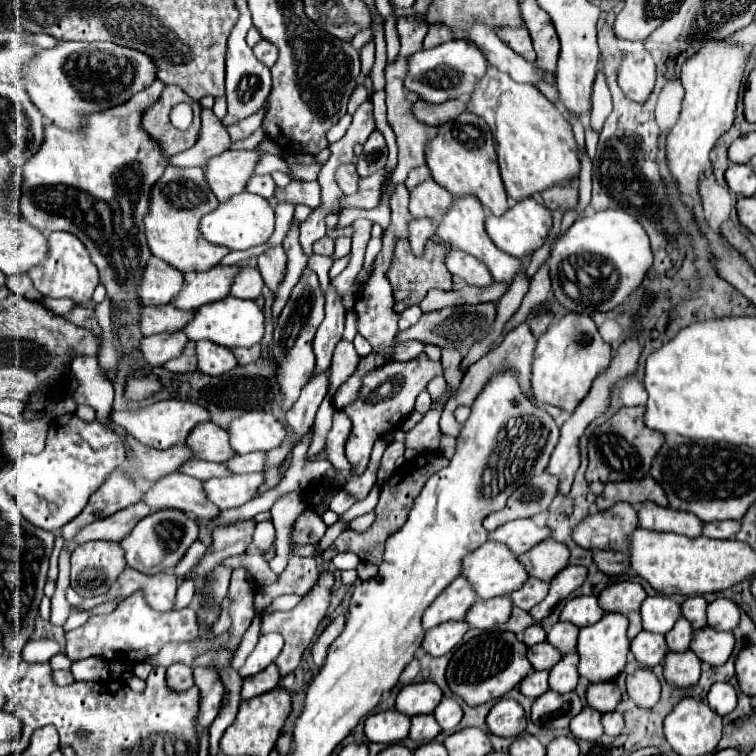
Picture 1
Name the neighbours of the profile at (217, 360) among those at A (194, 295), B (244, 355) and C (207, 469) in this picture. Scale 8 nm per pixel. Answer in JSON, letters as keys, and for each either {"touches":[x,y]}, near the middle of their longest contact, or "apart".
{"A":"apart","B":{"touches":[234,356]},"C":"apart"}

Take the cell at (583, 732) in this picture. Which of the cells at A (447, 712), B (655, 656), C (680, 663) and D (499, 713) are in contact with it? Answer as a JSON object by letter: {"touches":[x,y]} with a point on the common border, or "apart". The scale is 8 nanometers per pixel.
{"A":"apart","B":"apart","C":"apart","D":"apart"}

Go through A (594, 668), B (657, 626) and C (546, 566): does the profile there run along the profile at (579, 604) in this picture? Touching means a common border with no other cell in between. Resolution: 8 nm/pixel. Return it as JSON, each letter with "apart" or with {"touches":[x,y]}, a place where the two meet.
{"A":{"touches":[594,622]},"B":"apart","C":"apart"}

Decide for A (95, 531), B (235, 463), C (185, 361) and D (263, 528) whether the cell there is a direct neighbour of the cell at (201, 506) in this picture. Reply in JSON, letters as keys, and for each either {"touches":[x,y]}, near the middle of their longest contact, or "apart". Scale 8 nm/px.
{"A":{"touches":[147,505]},"B":"apart","C":"apart","D":"apart"}

